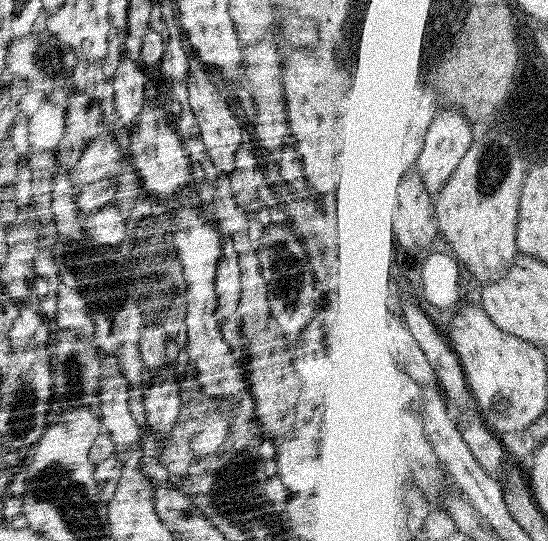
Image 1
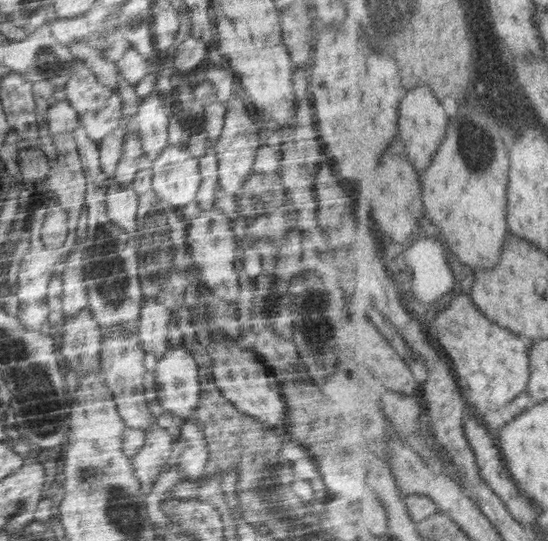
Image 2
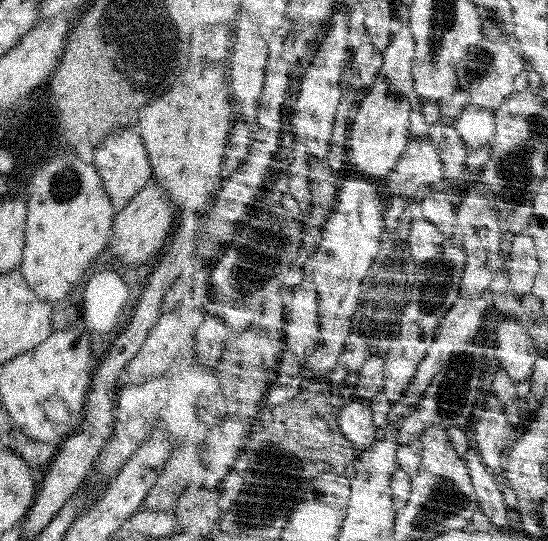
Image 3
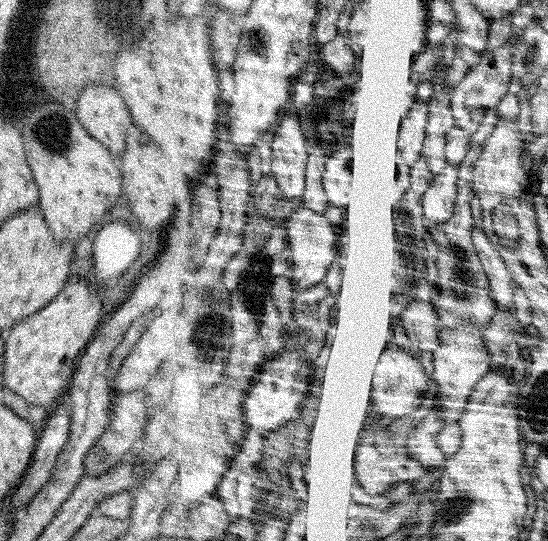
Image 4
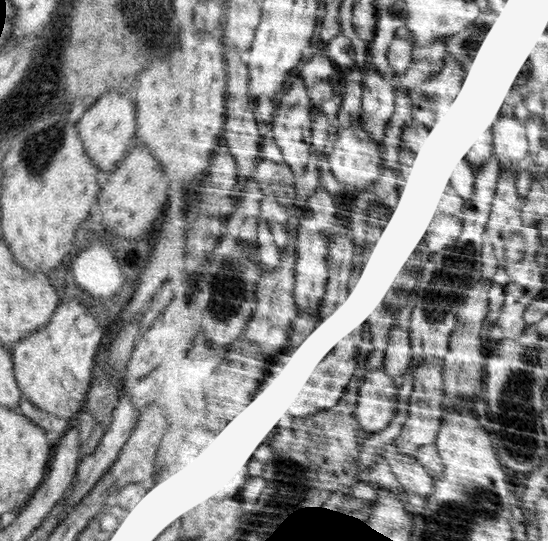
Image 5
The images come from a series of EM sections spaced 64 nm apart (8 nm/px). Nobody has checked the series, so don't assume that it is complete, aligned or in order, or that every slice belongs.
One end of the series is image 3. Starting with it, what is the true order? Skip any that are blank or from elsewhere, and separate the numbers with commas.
3, 1, 5, 2, 4

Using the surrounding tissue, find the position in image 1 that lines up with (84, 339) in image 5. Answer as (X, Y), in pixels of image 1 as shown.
(465, 336)

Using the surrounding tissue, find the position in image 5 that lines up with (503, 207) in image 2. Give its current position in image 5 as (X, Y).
(5, 199)

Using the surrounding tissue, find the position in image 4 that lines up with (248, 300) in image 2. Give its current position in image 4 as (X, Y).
(278, 298)

